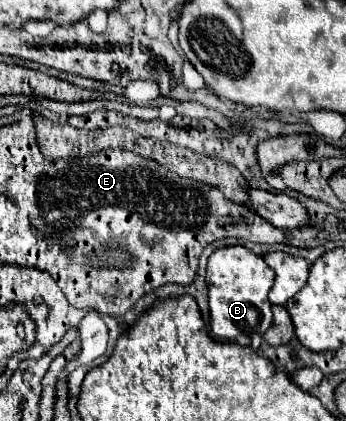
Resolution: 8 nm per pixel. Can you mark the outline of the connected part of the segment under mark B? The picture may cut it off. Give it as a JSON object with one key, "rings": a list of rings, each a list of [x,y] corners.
{"rings":[[[233,245],[217,249],[207,263],[207,291],[209,291],[209,317],[211,317],[211,333],[217,339],[235,341],[241,337],[249,337],[251,333],[263,335],[271,321],[271,303],[267,299],[269,289],[273,287],[275,273],[261,261],[259,255],[249,251],[247,247]]]}

